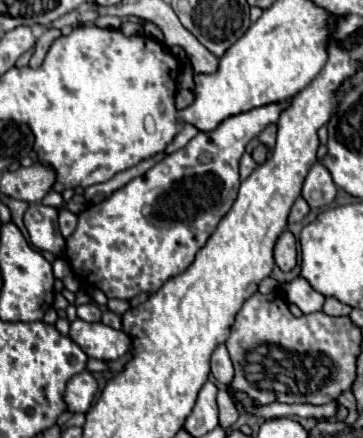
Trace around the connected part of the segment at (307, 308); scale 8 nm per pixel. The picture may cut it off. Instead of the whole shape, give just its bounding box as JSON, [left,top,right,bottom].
[284,278,324,314]

